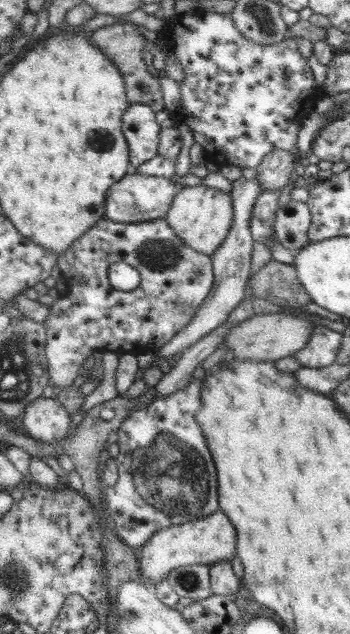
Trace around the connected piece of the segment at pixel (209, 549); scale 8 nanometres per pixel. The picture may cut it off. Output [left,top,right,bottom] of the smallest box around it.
[135,508,237,588]

